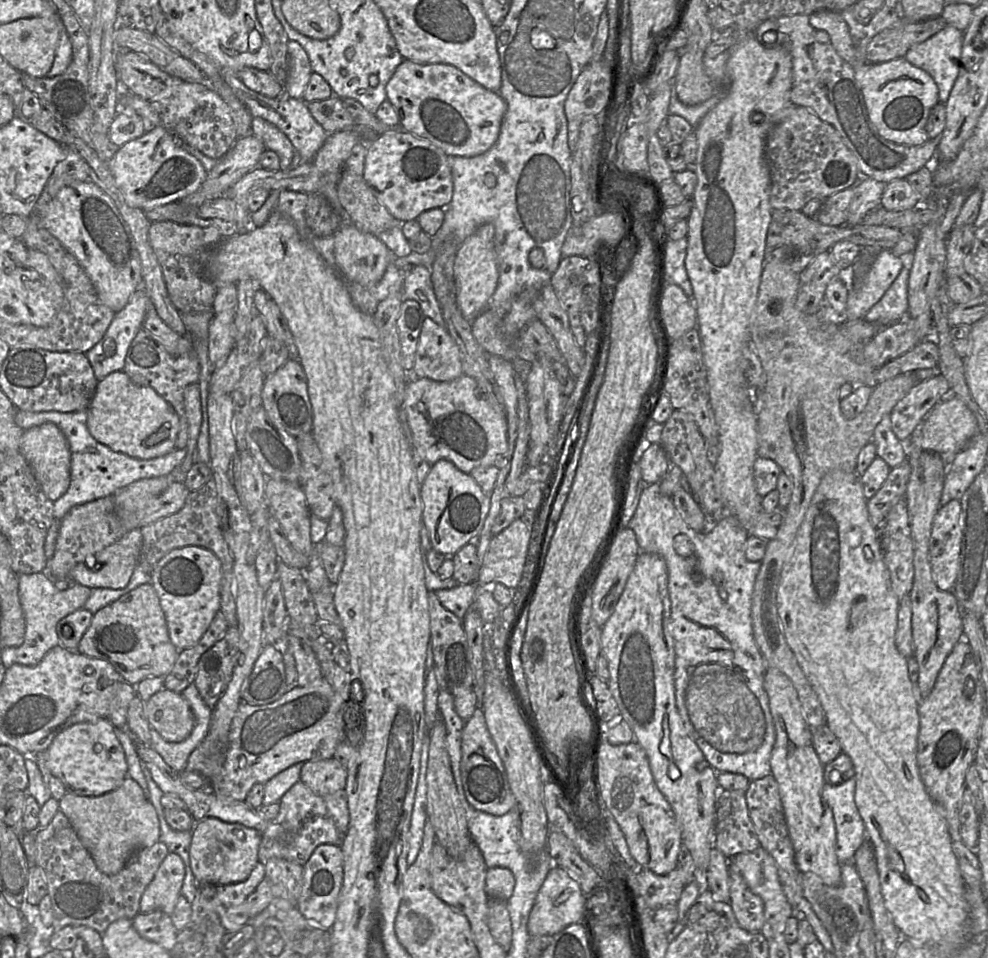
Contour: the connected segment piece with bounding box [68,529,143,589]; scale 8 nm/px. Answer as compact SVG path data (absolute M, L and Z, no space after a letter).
M141 529L131 530L94 557L77 564L68 578L90 588L124 588L138 566L142 543Z

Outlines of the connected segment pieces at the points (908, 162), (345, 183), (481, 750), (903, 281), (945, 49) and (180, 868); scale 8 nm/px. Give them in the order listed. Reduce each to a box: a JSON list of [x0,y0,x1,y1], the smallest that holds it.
[[753,15,937,184],[337,141,403,236],[460,706,516,816],[864,255,913,327],[904,25,964,104],[139,852,185,916]]

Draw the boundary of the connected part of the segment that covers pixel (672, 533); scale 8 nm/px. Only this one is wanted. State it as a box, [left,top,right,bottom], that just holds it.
[627,483,775,781]

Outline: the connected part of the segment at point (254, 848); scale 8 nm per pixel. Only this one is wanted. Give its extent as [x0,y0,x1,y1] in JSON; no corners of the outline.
[189,817,261,884]

